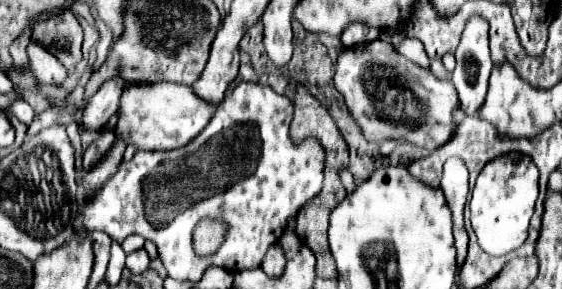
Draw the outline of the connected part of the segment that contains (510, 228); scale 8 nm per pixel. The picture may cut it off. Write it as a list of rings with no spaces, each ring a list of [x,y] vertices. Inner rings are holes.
[[[519,151],[491,159],[479,173],[477,183],[471,191],[471,227],[479,239],[481,249],[489,255],[507,255],[525,243],[525,231],[529,229],[535,201],[539,195],[537,167],[533,161]]]

